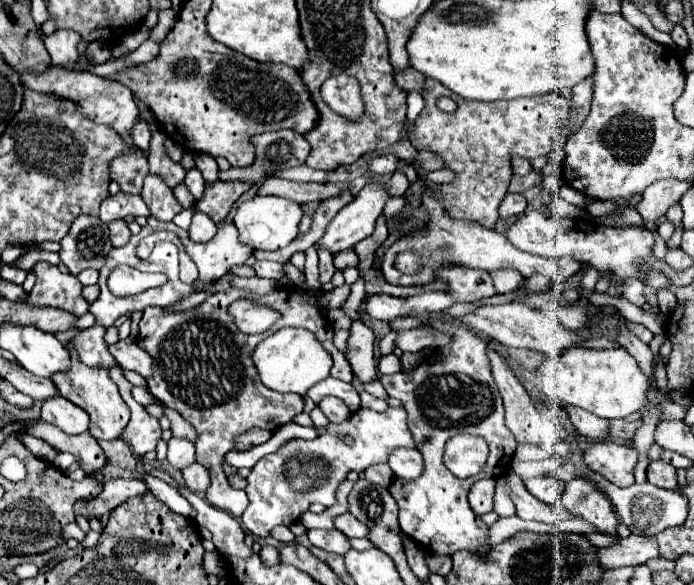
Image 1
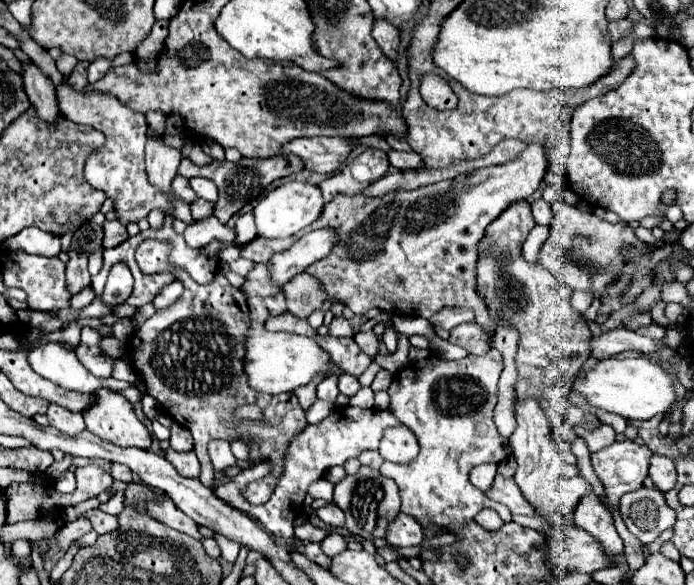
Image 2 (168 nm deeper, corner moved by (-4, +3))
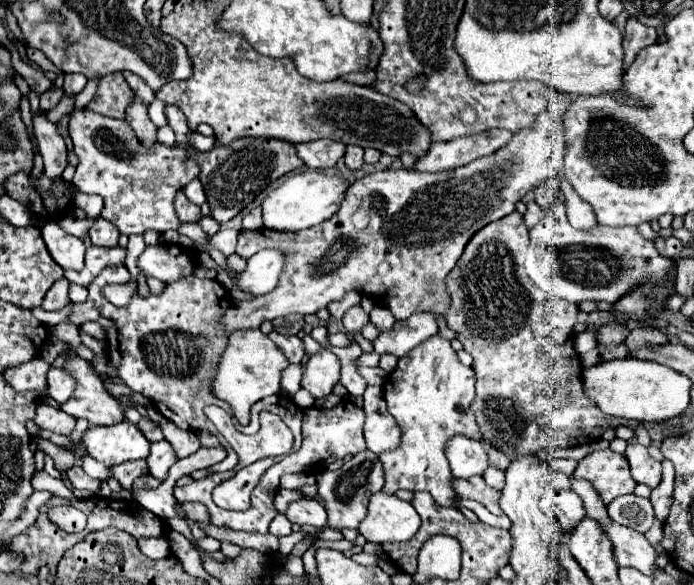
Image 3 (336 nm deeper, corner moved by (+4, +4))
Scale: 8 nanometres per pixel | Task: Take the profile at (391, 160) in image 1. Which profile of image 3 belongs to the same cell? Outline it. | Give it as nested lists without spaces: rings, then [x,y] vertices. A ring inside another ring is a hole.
[[[346,145],[346,153],[344,153],[344,163],[348,169],[360,169],[364,165],[364,149],[358,147],[358,145]]]

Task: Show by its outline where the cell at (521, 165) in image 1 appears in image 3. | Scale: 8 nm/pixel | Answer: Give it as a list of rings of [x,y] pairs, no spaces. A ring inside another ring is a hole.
[[[490,129],[476,133],[474,137],[458,137],[446,143],[432,143],[428,155],[418,159],[414,169],[430,173],[456,169],[478,157],[492,155],[494,151],[504,147],[510,141],[510,137],[512,133],[506,129]]]

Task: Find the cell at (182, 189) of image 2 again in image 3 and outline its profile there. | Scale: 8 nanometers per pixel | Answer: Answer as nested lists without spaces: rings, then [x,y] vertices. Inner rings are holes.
[[[178,191],[174,205],[176,205],[176,215],[178,215],[178,219],[182,223],[196,223],[196,221],[200,221],[200,207],[190,203],[182,191]]]

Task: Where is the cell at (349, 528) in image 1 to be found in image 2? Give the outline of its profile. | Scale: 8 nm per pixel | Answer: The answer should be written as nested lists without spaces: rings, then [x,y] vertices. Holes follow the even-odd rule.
[[[326,504],[324,508],[318,508],[316,516],[332,528],[342,528],[342,522],[346,522],[342,510],[338,510],[338,506],[334,506],[334,504]]]

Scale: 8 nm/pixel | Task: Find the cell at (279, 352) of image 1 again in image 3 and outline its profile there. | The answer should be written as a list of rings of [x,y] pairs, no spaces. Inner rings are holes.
[[[260,329],[236,331],[228,337],[228,347],[218,361],[216,377],[210,381],[210,389],[214,397],[226,401],[232,407],[234,417],[245,426],[250,422],[250,407],[256,401],[280,391],[280,373],[286,369],[286,365],[288,361],[282,351],[276,349],[276,345],[266,335],[262,335]]]

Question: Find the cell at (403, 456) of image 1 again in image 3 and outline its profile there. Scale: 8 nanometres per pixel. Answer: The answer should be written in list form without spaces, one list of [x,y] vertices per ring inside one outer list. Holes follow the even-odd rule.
[[[372,385],[364,393],[364,405],[366,413],[364,421],[364,439],[370,451],[382,453],[396,449],[400,443],[400,429],[394,421],[394,417],[386,409],[386,401],[382,397],[382,387]]]

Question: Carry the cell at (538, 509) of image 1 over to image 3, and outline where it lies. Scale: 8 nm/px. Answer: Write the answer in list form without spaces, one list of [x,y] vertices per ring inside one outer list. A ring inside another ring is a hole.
[[[472,477],[472,479],[452,479],[454,491],[458,493],[458,497],[464,499],[474,499],[478,503],[482,503],[490,513],[500,515],[502,509],[498,507],[498,497],[500,493],[492,487],[486,485],[486,481],[482,477]]]

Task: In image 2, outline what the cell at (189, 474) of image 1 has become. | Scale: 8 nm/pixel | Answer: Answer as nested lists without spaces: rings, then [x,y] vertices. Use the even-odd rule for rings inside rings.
[[[168,448],[166,458],[168,458],[168,462],[174,464],[174,468],[178,470],[180,476],[186,476],[186,478],[198,478],[200,476],[202,468],[200,468],[194,452],[176,452],[176,450]]]

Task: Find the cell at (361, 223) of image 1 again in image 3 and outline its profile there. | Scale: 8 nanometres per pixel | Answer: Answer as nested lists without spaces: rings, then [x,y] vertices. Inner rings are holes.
[[[264,249],[258,251],[256,255],[252,255],[246,261],[246,269],[242,273],[236,273],[234,277],[230,277],[230,273],[222,271],[216,262],[206,252],[199,255],[199,265],[209,269],[218,271],[218,281],[224,283],[224,287],[230,291],[234,289],[234,285],[250,295],[266,295],[270,293],[280,277],[280,271],[284,267],[284,255],[276,249]]]

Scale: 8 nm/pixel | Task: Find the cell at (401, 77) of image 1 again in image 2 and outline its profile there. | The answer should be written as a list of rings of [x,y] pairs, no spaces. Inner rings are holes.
[[[376,18],[372,36],[378,42],[380,50],[386,54],[386,58],[390,58],[392,62],[398,62],[398,46],[400,46],[398,30],[394,26],[390,26],[386,20],[378,20]]]

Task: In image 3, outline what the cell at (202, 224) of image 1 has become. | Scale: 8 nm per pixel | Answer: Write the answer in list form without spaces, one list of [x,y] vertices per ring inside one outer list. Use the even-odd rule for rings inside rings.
[[[220,229],[214,237],[210,237],[210,243],[224,255],[236,253],[236,241],[238,241],[238,229]]]

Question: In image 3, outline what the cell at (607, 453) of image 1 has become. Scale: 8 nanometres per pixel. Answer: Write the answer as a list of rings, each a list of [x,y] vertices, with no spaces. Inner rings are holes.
[[[610,449],[594,451],[582,461],[578,461],[574,477],[590,481],[604,505],[608,505],[620,495],[632,493],[636,487],[630,477],[630,465],[626,463],[626,457]]]

